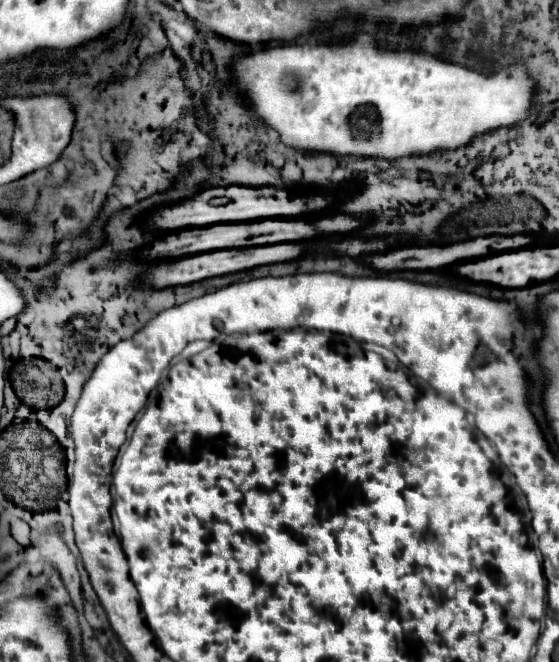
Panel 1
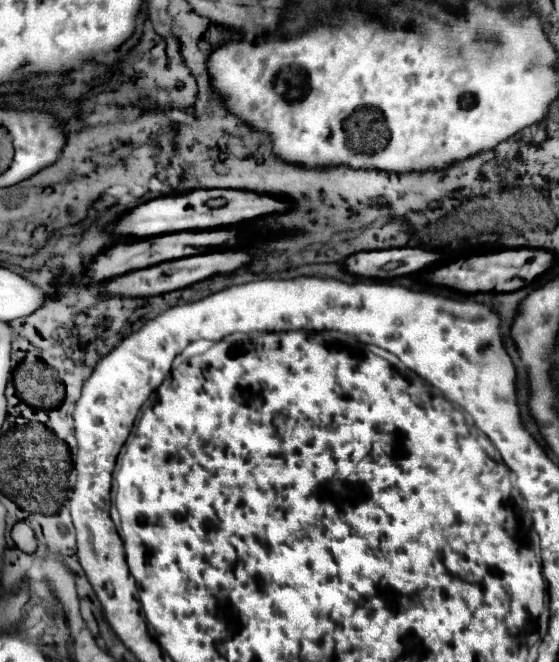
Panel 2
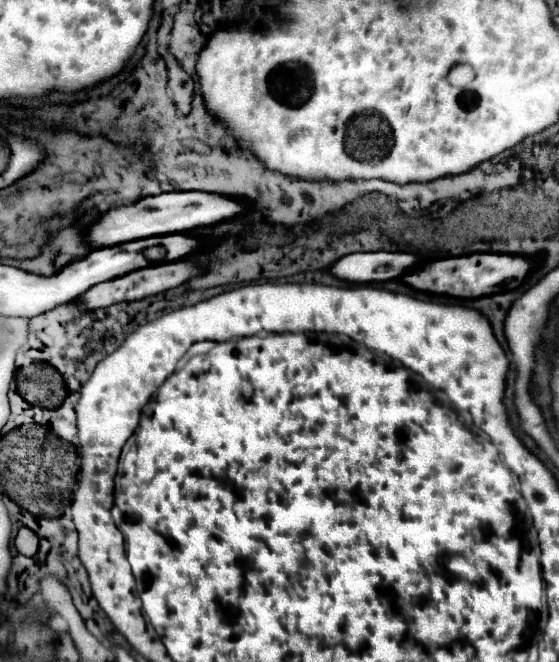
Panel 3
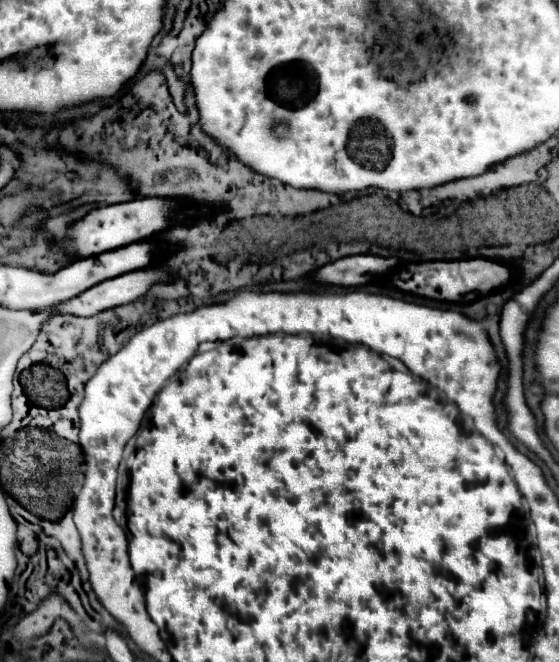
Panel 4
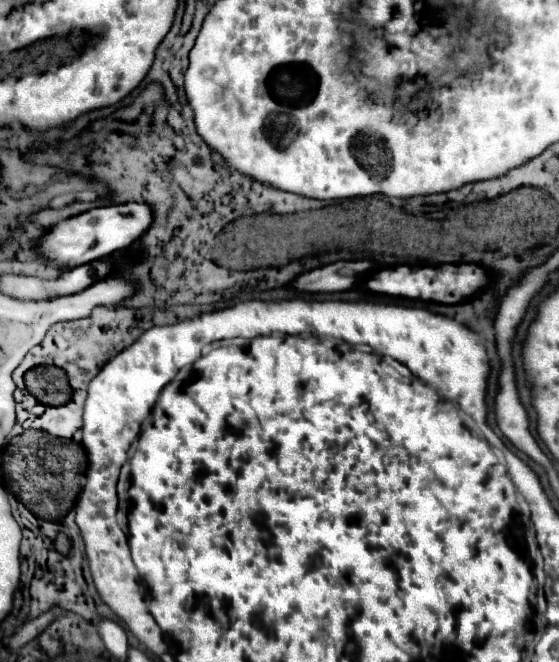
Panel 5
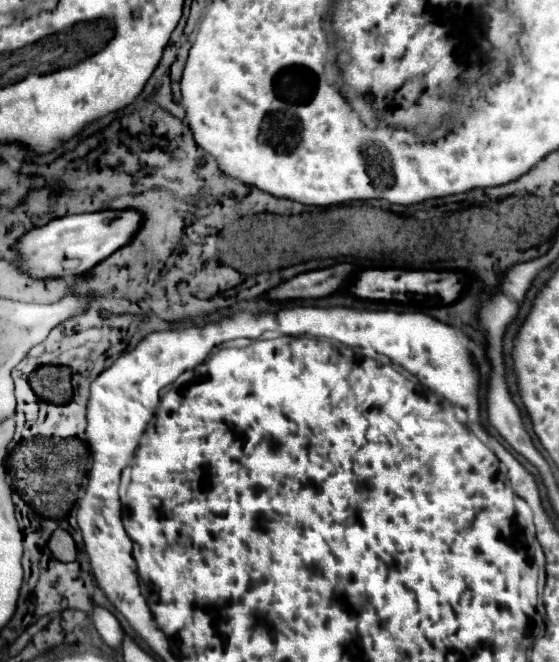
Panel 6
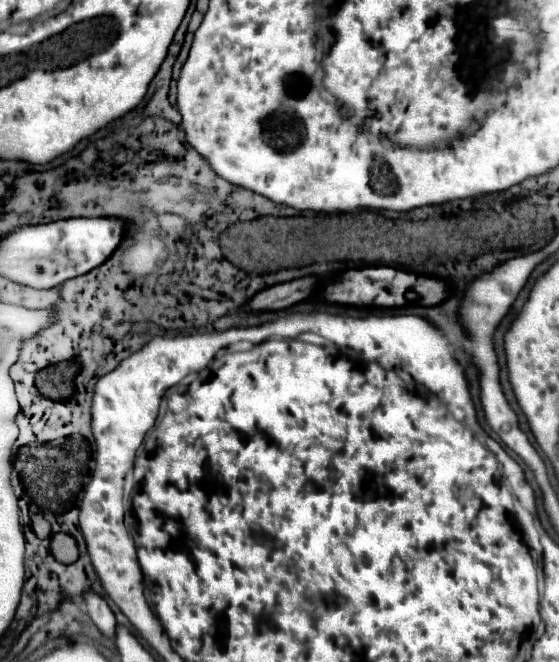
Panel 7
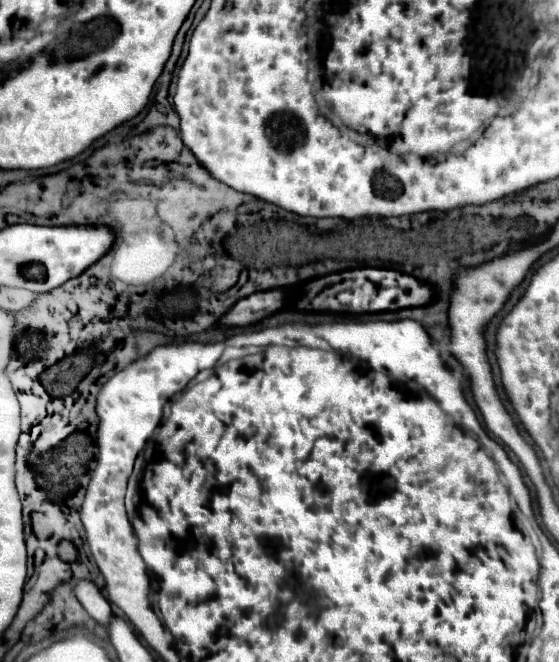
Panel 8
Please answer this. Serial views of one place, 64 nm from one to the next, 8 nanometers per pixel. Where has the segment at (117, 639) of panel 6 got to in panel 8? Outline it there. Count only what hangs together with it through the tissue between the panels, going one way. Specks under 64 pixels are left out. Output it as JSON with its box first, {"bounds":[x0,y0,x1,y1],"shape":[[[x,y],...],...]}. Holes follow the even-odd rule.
{"bounds":[74,580,112,626],"shape":[[[82,580],[74,586],[74,592],[76,592],[76,598],[80,600],[80,604],[84,606],[84,610],[102,626],[108,626],[110,624],[110,618],[112,618],[112,610],[110,610],[110,604],[108,600],[100,594],[100,590],[88,582],[88,580]]]}

